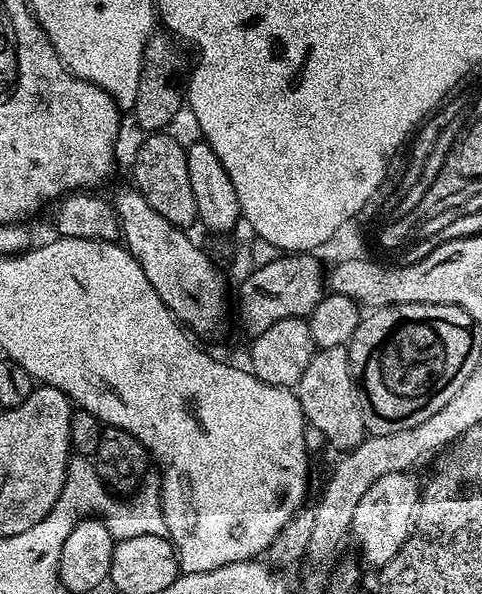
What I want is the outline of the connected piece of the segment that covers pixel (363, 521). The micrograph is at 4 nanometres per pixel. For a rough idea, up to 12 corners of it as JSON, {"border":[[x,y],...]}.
{"border":[[410,470],[384,474],[350,531],[366,568],[385,568],[410,537],[420,499]]}

